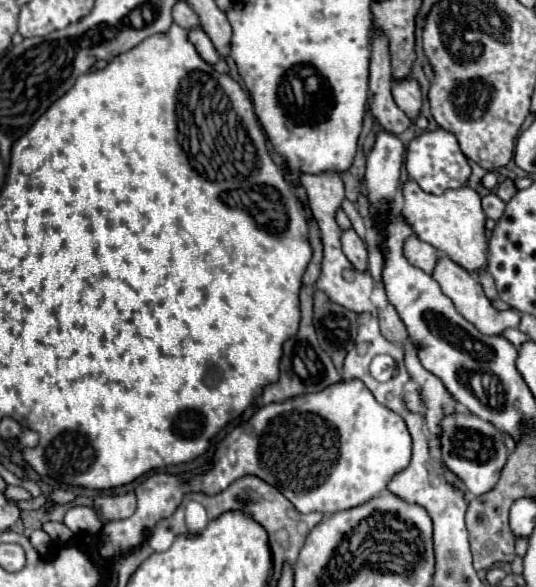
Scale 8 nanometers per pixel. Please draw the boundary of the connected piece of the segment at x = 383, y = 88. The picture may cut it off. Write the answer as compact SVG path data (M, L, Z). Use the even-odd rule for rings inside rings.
M378 38L372 44L370 58L370 112L390 134L402 134L412 120L398 110L392 96L392 74L388 46L384 38Z

